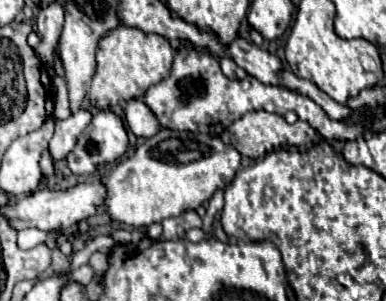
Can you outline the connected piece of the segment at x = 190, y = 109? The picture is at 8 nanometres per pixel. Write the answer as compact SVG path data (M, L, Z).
M182 43L176 49L170 75L160 83L152 85L138 99L150 107L150 111L156 115L156 119L164 129L206 133L212 137L218 137L236 119L240 119L244 113L254 109L264 109L276 115L296 111L296 115L302 121L310 123L326 139L356 139L364 129L364 123L352 125L346 121L330 121L326 111L320 105L316 105L310 97L302 97L302 93L294 93L284 87L262 85L254 77L232 81L224 77L224 73L220 71L220 63L218 57L214 57L214 53L210 53L208 49L198 49L190 43Z

